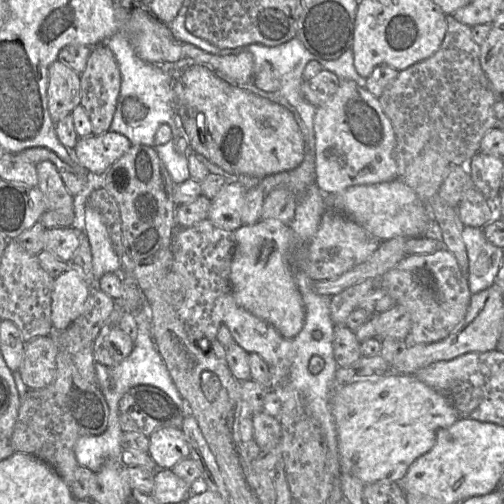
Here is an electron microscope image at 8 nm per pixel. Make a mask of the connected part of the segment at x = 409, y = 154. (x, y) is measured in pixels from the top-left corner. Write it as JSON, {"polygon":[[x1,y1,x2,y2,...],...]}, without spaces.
{"polygon":[[446,15,447,30,439,49,430,57,399,71,397,77,378,97,390,119,395,133,397,176,423,151,432,148,442,154,451,165,466,166,480,151,480,143,487,131,497,126,493,106,496,95,480,65,480,46,472,39,471,26]]}

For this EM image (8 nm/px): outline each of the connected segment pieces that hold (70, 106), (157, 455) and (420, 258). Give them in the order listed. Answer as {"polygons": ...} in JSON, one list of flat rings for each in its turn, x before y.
{"polygons":[[[56,60,48,70,48,109,56,124,80,105,80,74]],[[161,428,150,434,148,438,148,454,154,460,158,469,172,470,178,462,189,458,189,446,179,428]],[[441,247,430,254,406,255,378,279,395,304,407,309,411,318,410,343,428,344,445,339,464,319,472,293,454,255]]]}

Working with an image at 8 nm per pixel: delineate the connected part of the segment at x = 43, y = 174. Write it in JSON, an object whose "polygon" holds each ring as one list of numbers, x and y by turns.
{"polygon":[[44,161,35,167,38,175,37,187,46,200,47,208,65,216,73,216,75,221,74,196,68,192,55,165]]}

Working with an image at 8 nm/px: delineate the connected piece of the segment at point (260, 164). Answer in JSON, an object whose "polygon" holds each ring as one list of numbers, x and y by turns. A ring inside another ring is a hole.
{"polygon":[[194,64,182,71,173,85,173,103,191,153,203,156,225,172,262,179,293,170,304,160,304,137,288,108,225,82,205,65]]}

